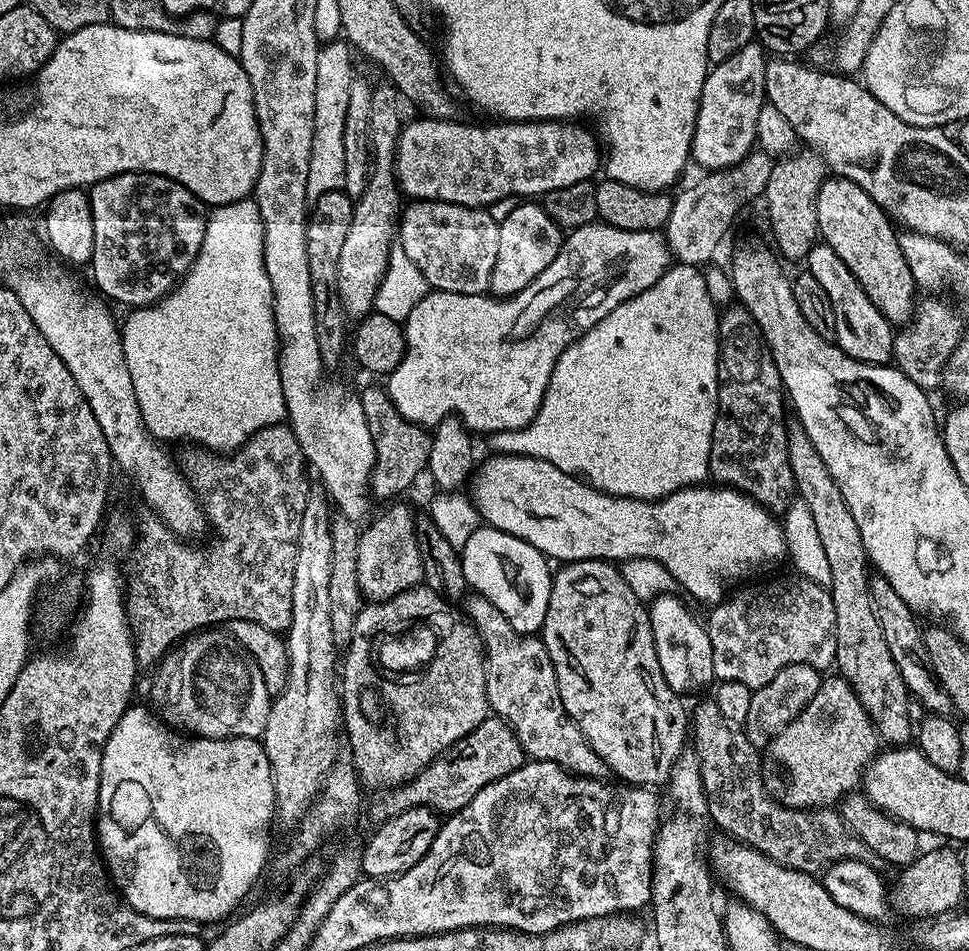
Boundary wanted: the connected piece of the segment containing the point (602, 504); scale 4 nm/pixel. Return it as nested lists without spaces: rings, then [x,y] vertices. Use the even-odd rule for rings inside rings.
[[[492,454],[492,457],[484,465],[475,469],[470,480],[470,499],[479,514],[481,521],[487,527],[497,528],[506,534],[514,534],[514,538],[522,538],[534,550],[538,550],[542,555],[548,557],[552,562],[571,562],[574,560],[606,560],[609,562],[627,562],[630,560],[657,560],[664,569],[672,576],[677,585],[680,584],[696,600],[701,600],[707,606],[715,606],[729,595],[730,590],[735,589],[755,568],[760,568],[763,564],[768,564],[771,560],[776,560],[779,556],[785,555],[784,550],[784,529],[778,523],[777,517],[768,509],[762,507],[757,500],[751,500],[745,492],[737,492],[735,488],[723,486],[693,486],[690,488],[679,488],[676,492],[664,496],[661,500],[631,500],[629,496],[612,496],[609,492],[601,492],[598,488],[593,488],[591,484],[585,482],[579,476],[573,476],[570,472],[558,470],[550,462],[542,458],[533,456],[518,456],[515,454]]]

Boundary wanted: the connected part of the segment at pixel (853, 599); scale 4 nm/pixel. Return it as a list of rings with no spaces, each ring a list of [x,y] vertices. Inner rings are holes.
[[[796,422],[789,423],[786,429],[794,492],[810,509],[810,518],[814,518],[822,550],[830,561],[830,582],[826,587],[832,594],[836,619],[835,667],[854,690],[858,702],[862,702],[879,739],[888,746],[907,745],[914,736],[914,720],[912,724],[908,717],[908,687],[906,682],[902,682],[902,674],[898,674],[898,666],[894,666],[894,658],[890,658],[886,638],[882,638],[882,626],[878,626],[878,618],[874,618],[872,599],[868,593],[870,561],[864,551],[862,534],[858,534],[858,522],[854,522],[854,514],[850,514],[846,498],[842,498],[838,484],[834,482],[830,470],[826,470],[822,454],[814,450],[814,442],[810,442],[806,430]]]

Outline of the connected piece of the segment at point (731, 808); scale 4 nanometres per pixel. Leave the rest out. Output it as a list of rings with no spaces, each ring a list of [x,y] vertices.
[[[708,698],[708,700],[704,700],[700,705],[697,706],[696,709],[691,709],[690,712],[690,740],[692,740],[696,745],[694,745],[694,751],[696,757],[698,758],[698,766],[700,767],[700,773],[702,774],[702,786],[704,787],[704,797],[706,798],[706,802],[708,803],[708,815],[707,819],[709,821],[712,820],[717,824],[719,831],[723,833],[723,835],[732,837],[733,840],[739,842],[739,844],[745,844],[747,848],[753,848],[754,850],[761,852],[766,856],[766,858],[770,858],[774,862],[778,862],[782,866],[786,866],[787,868],[793,868],[794,870],[798,870],[799,872],[811,872],[813,874],[819,873],[821,869],[829,864],[836,864],[840,860],[861,860],[862,862],[866,862],[870,865],[871,868],[875,868],[877,870],[883,869],[885,867],[885,862],[882,858],[878,858],[868,849],[863,842],[861,842],[856,835],[848,829],[848,824],[845,823],[843,816],[840,815],[839,811],[835,807],[825,806],[823,808],[787,808],[786,806],[782,806],[778,801],[772,799],[771,796],[768,795],[768,790],[764,786],[764,781],[760,774],[760,761],[762,759],[761,753],[758,751],[757,745],[749,742],[747,735],[739,727],[730,725],[726,722],[726,718],[722,718],[722,710],[718,710],[718,706],[716,705],[715,699]]]

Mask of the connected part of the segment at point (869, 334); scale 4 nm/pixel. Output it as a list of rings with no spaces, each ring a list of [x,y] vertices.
[[[823,242],[813,244],[806,257],[806,270],[814,274],[814,279],[826,290],[826,298],[830,298],[830,306],[834,306],[834,330],[836,339],[834,341],[837,348],[841,348],[847,356],[854,358],[858,362],[867,364],[887,365],[892,360],[892,341],[894,339],[894,326],[866,298],[866,290],[850,274],[850,266],[830,250],[830,246]]]

